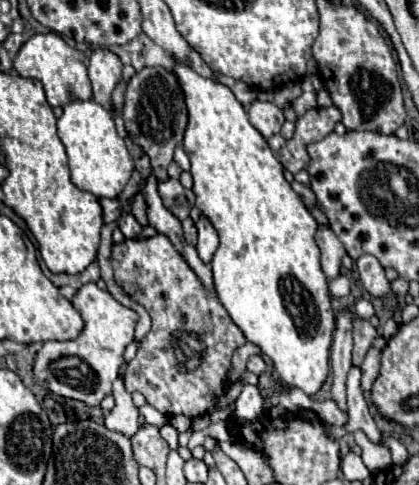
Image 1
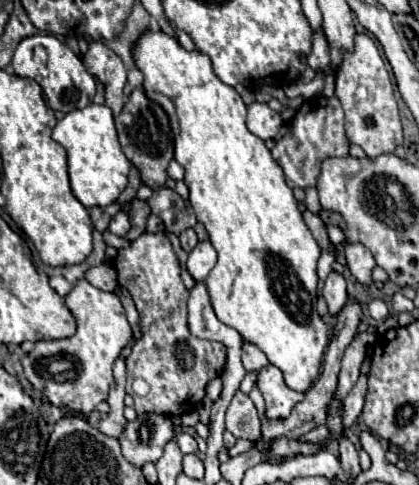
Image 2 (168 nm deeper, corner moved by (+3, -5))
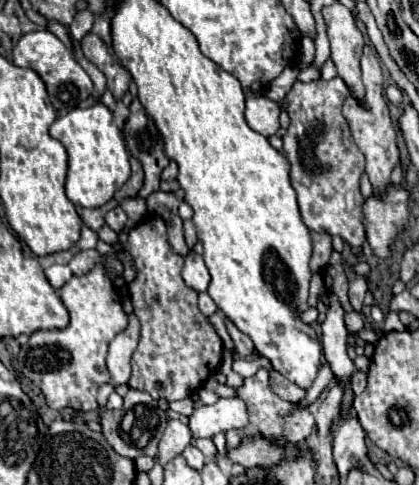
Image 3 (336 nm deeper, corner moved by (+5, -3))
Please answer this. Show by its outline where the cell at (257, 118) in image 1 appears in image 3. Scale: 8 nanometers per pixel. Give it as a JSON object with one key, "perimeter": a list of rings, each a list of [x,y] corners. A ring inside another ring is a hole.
{"perimeter":[[[257,95],[247,99],[245,121],[253,131],[261,133],[263,137],[271,137],[277,133],[279,113],[281,113],[279,103],[271,101],[267,95]]]}

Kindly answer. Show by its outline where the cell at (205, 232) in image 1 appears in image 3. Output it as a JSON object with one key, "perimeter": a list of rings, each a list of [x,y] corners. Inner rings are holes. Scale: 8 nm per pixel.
{"perimeter":[[[189,253],[185,257],[185,267],[183,267],[183,279],[187,283],[187,287],[191,287],[193,291],[201,293],[201,291],[207,291],[209,287],[209,281],[211,281],[211,275],[205,267],[205,261],[201,255],[197,253]]]}

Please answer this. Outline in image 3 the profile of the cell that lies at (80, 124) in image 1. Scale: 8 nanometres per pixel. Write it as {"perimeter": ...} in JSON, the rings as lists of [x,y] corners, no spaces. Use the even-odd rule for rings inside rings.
{"perimeter":[[[103,103],[69,111],[67,115],[55,119],[49,133],[53,139],[63,143],[69,155],[65,195],[73,205],[101,207],[109,199],[113,199],[115,191],[129,179],[129,155],[125,151],[121,131],[113,121],[113,113]]]}

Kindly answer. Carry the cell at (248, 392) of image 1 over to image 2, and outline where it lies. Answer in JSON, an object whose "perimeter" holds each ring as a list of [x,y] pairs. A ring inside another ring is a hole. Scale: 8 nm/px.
{"perimeter":[[[241,391],[235,393],[225,413],[225,425],[227,425],[227,431],[233,433],[237,439],[241,437],[241,439],[257,441],[261,437],[261,419],[249,395]]]}

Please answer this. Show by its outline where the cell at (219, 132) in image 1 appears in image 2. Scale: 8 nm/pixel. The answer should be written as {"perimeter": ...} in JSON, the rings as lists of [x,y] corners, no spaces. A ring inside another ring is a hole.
{"perimeter":[[[147,31],[145,35],[139,37],[137,45],[135,45],[135,65],[143,71],[145,75],[145,81],[143,81],[143,87],[147,91],[147,97],[149,99],[155,99],[155,103],[159,103],[169,119],[171,119],[171,129],[175,131],[175,159],[179,165],[183,165],[185,169],[185,185],[189,187],[189,201],[191,201],[191,207],[195,209],[195,215],[197,215],[197,221],[201,221],[207,229],[207,235],[209,235],[209,241],[211,245],[215,247],[219,259],[217,259],[217,265],[211,269],[209,277],[205,279],[205,285],[209,289],[209,297],[211,297],[211,303],[213,303],[213,309],[215,309],[215,315],[229,327],[233,327],[247,343],[253,343],[257,345],[269,359],[271,365],[279,367],[281,373],[283,373],[283,379],[287,383],[287,387],[295,389],[295,391],[301,391],[305,393],[313,383],[315,379],[319,377],[319,371],[321,371],[321,363],[323,363],[323,355],[325,355],[325,349],[327,349],[327,343],[329,343],[329,327],[327,323],[323,321],[323,317],[317,313],[317,261],[321,257],[321,247],[319,243],[315,241],[313,233],[309,231],[309,227],[305,225],[303,221],[303,215],[299,213],[297,209],[297,201],[293,197],[293,191],[287,187],[285,183],[285,177],[283,177],[283,171],[281,167],[273,161],[271,157],[271,151],[265,147],[265,143],[253,135],[247,125],[245,125],[245,103],[241,101],[241,97],[237,95],[237,91],[225,83],[221,83],[217,79],[217,75],[213,73],[211,69],[211,61],[207,59],[207,55],[199,53],[199,51],[185,51],[173,37],[165,35],[165,33],[151,33]]]}

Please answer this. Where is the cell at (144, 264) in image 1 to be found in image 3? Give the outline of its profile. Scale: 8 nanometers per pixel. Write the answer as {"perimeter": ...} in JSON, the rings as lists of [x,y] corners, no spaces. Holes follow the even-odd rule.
{"perimeter":[[[151,217],[141,221],[129,231],[127,239],[127,251],[133,257],[137,279],[129,285],[133,311],[137,313],[141,321],[141,339],[139,345],[131,357],[131,379],[129,387],[149,393],[153,399],[165,397],[169,403],[177,399],[185,399],[191,393],[195,393],[207,379],[213,375],[221,363],[221,351],[223,343],[219,335],[215,333],[213,325],[207,321],[207,317],[197,307],[197,293],[189,289],[181,277],[183,269],[183,257],[175,255],[167,243],[167,229],[161,217]]]}

